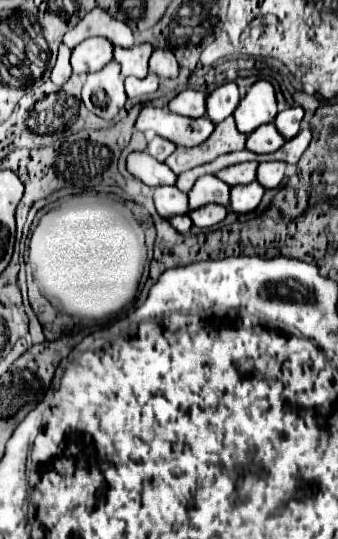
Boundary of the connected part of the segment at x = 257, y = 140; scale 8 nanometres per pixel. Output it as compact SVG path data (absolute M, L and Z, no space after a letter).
M265 123L261 127L257 127L249 137L245 147L253 153L273 153L277 151L281 145L285 143L285 139L281 137L281 133L275 129L273 123Z

